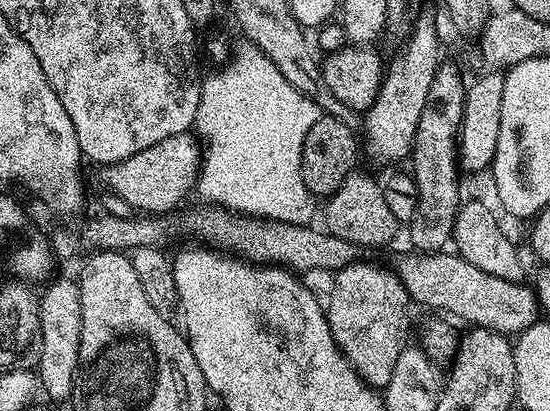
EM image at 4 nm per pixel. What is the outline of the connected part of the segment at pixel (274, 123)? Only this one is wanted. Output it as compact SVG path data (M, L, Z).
M249 41L243 44L235 51L233 48L228 65L218 69L215 75L207 74L202 81L202 96L193 126L204 144L202 168L198 170L197 194L202 194L207 204L224 207L235 215L271 219L273 223L291 223L296 226L309 224L314 215L316 196L308 189L308 185L304 185L302 150L308 129L312 129L312 125L316 125L320 118L320 108L313 98L293 88L291 82L258 47Z

